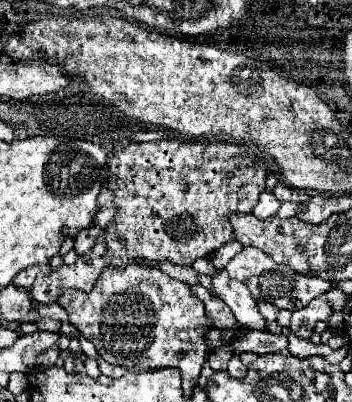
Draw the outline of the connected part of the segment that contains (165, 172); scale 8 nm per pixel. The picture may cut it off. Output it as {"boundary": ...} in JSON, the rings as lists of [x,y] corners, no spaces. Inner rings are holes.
{"boundary":[[[165,140],[165,142],[143,142],[129,144],[127,148],[115,152],[109,158],[109,190],[115,194],[115,218],[97,238],[95,246],[77,258],[73,266],[61,266],[51,274],[41,274],[35,278],[31,296],[41,304],[57,302],[61,288],[75,288],[89,292],[107,266],[123,268],[133,264],[137,258],[149,260],[169,260],[181,266],[191,266],[197,258],[207,258],[213,250],[221,248],[233,240],[233,230],[229,230],[229,216],[235,212],[251,212],[259,202],[259,194],[265,190],[267,162],[261,150],[235,140]]]}

